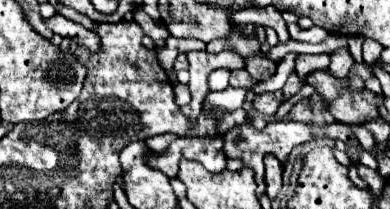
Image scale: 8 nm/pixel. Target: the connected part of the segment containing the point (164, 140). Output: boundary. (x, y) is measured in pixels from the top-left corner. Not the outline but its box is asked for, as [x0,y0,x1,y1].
[145,134,178,154]

